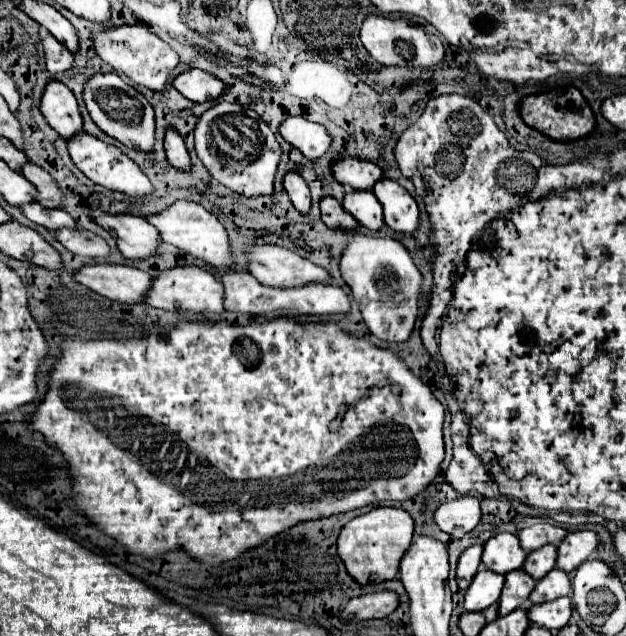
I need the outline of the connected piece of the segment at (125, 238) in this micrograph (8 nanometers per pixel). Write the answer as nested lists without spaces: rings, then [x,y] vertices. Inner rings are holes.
[[[95,211],[93,219],[117,239],[117,247],[125,259],[135,261],[157,255],[161,239],[147,219],[133,215],[109,215],[101,211]]]

